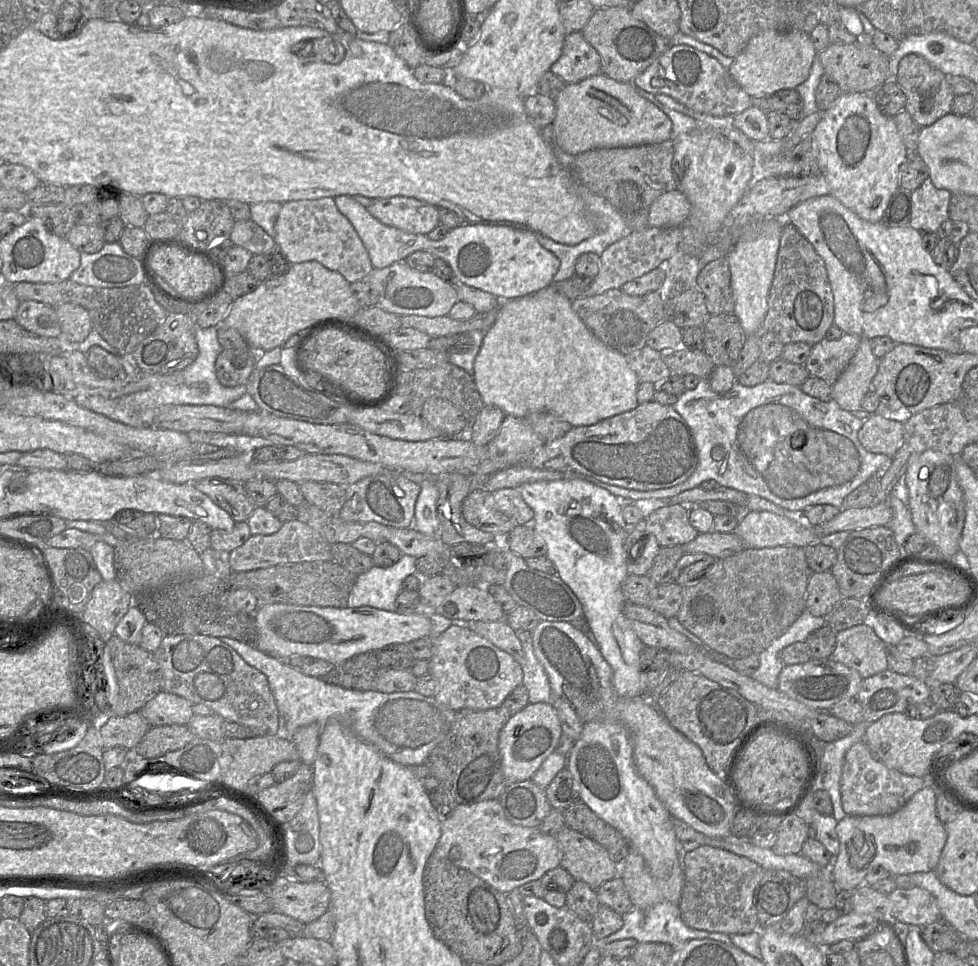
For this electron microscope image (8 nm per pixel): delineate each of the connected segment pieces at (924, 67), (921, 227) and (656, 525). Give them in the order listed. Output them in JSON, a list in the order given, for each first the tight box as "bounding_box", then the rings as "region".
[{"bounding_box":[895,54,955,128],"region":[[[916,54],[904,56],[898,64],[895,81],[905,94],[905,110],[921,128],[932,125],[941,117],[952,112],[955,95],[946,75],[923,57]]]},{"bounding_box":[910,178,952,234],"region":[[[927,178],[911,194],[912,209],[910,226],[921,234],[937,233],[941,224],[949,218],[949,203],[952,193],[938,189]]]},{"bounding_box":[644,503,699,547],"region":[[[669,503],[659,509],[646,512],[644,527],[648,533],[656,537],[661,547],[683,546],[699,534],[690,524],[688,506],[684,504]]]}]

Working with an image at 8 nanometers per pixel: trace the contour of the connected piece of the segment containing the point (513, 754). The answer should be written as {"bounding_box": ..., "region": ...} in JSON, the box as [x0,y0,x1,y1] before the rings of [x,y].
{"bounding_box":[498,703,562,783],"region":[[[529,703],[512,715],[498,739],[502,769],[508,783],[531,779],[543,761],[557,748],[562,735],[558,714],[550,703]]]}

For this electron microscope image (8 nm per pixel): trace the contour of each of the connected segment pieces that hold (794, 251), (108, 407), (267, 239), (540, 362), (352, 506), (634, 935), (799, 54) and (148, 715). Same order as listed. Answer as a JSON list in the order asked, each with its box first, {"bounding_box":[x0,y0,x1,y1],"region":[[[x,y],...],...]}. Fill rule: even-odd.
[{"bounding_box":[757,221,834,346],"region":[[[784,221],[774,277],[768,296],[768,311],[757,336],[774,333],[784,345],[796,342],[811,346],[825,338],[834,322],[834,299],[824,260],[791,223]]]},{"bounding_box":[72,324,258,427],"region":[[[195,324],[195,338],[199,350],[196,360],[179,372],[160,376],[159,383],[163,385],[115,398],[110,398],[111,393],[103,390],[80,387],[74,389],[72,397],[79,405],[93,412],[133,427],[154,426],[154,410],[163,405],[213,405],[244,412],[258,410],[255,400],[247,392],[247,383],[225,387],[218,381],[215,363],[223,348],[218,340],[217,327],[201,328]]]},{"bounding_box":[229,219,277,255],"region":[[[252,219],[235,221],[229,238],[234,245],[245,248],[253,255],[266,255],[277,248],[274,238]]]},{"bounding_box":[473,285,639,427],"region":[[[552,285],[535,293],[502,302],[500,315],[495,323],[485,332],[481,348],[475,358],[473,378],[482,401],[486,406],[498,407],[505,415],[516,417],[525,417],[528,414],[536,412],[550,413],[569,422],[573,427],[593,425],[606,418],[633,410],[639,405],[637,401],[639,379],[636,373],[629,367],[626,356],[607,347],[601,340],[594,336],[573,310],[572,300],[560,294]]]},{"bounding_box":[338,471,420,528],"region":[[[383,471],[346,487],[346,499],[338,516],[348,522],[376,522],[388,527],[410,528],[414,523],[420,492],[420,484],[408,479],[402,472]]]},{"bounding_box":[596,902,731,948],"region":[[[669,902],[659,903],[647,909],[632,908],[623,917],[623,926],[620,930],[599,940],[596,945],[606,945],[610,942],[623,939],[635,939],[641,942],[659,942],[671,945],[673,948],[681,947],[694,939],[713,939],[731,945],[729,935],[720,932],[697,930],[687,926],[682,918],[679,905]]]},{"bounding_box":[728,31,818,98],"region":[[[765,31],[753,37],[745,49],[733,59],[728,72],[752,98],[771,96],[783,89],[796,89],[809,77],[813,60],[818,55],[805,32]]]},{"bounding_box":[140,691,194,727],"region":[[[160,691],[140,710],[150,727],[163,725],[188,725],[194,716],[194,703],[184,697],[166,691]]]}]

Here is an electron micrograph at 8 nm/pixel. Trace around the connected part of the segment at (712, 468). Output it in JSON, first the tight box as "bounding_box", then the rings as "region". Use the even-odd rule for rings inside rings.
{"bounding_box":[484,379,892,514],"region":[[[700,379],[693,390],[685,390],[672,405],[690,427],[698,450],[698,465],[684,482],[670,488],[639,491],[605,484],[575,471],[555,471],[509,467],[491,474],[484,484],[484,490],[492,493],[503,488],[517,488],[525,483],[581,479],[606,489],[619,500],[628,498],[638,501],[645,499],[671,499],[673,496],[699,487],[705,480],[715,480],[720,486],[733,488],[749,495],[758,495],[782,509],[800,514],[804,509],[829,504],[842,508],[845,497],[876,473],[882,473],[892,463],[892,458],[867,451],[858,440],[858,432],[865,421],[853,413],[843,410],[833,401],[823,402],[805,394],[800,387],[775,383],[768,380],[754,387],[745,387],[738,381],[725,394],[714,392],[708,379]]]}

